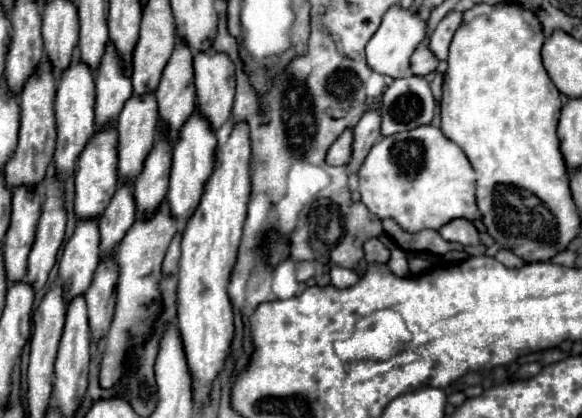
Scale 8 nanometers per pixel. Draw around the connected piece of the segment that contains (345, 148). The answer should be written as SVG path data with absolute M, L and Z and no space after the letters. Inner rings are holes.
M347 128L335 142L333 146L327 150L325 162L331 166L343 166L349 162L351 158L351 142L353 142L353 132Z

